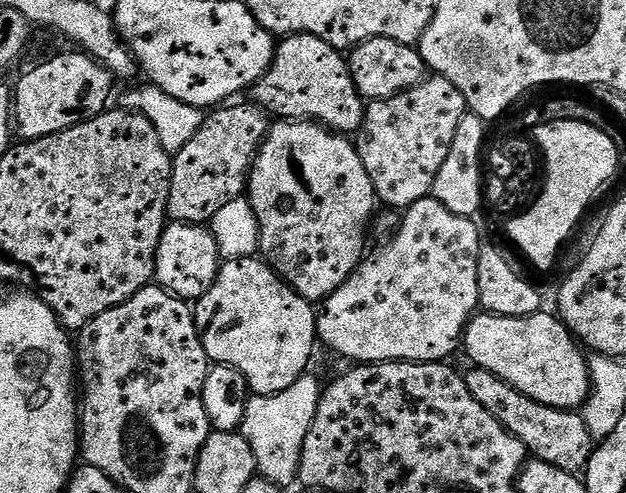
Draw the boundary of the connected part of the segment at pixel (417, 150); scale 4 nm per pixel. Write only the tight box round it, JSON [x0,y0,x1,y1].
[357,76,466,212]

